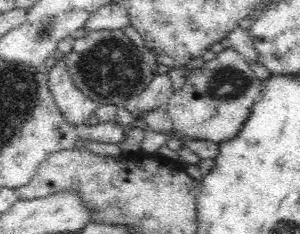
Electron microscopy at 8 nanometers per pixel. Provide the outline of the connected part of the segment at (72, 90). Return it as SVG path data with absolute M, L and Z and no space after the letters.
M65 55L61 61L50 68L47 77L47 86L58 105L62 116L72 125L84 125L84 122L93 115L97 102L86 98L85 94L73 83L67 69Z

